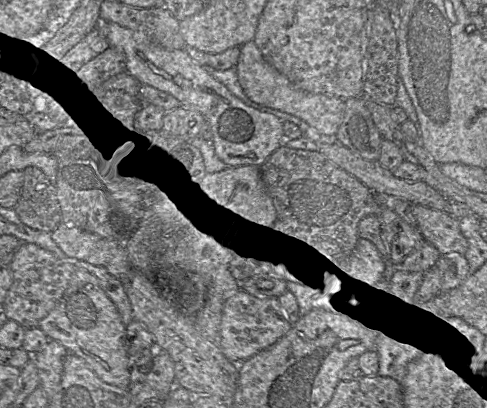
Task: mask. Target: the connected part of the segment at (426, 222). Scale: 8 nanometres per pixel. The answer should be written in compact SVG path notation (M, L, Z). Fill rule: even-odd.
M412 205L411 212L423 239L432 244L440 255L449 253L464 255L468 243L461 233L457 218L423 205Z

